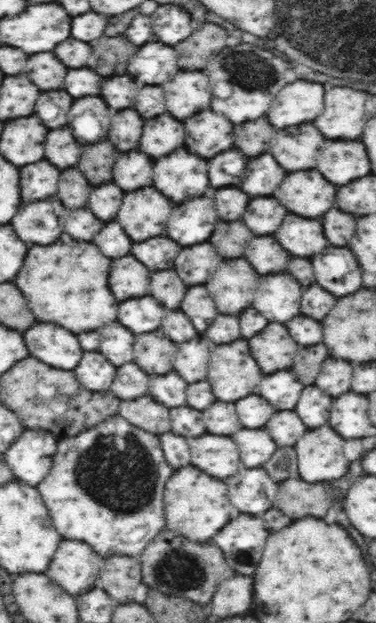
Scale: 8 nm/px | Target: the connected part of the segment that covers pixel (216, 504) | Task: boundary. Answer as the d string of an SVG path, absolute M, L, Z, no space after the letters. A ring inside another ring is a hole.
M183 467L171 475L165 485L165 519L167 529L183 535L191 541L209 541L219 529L231 521L233 505L223 481L209 477L201 469Z

